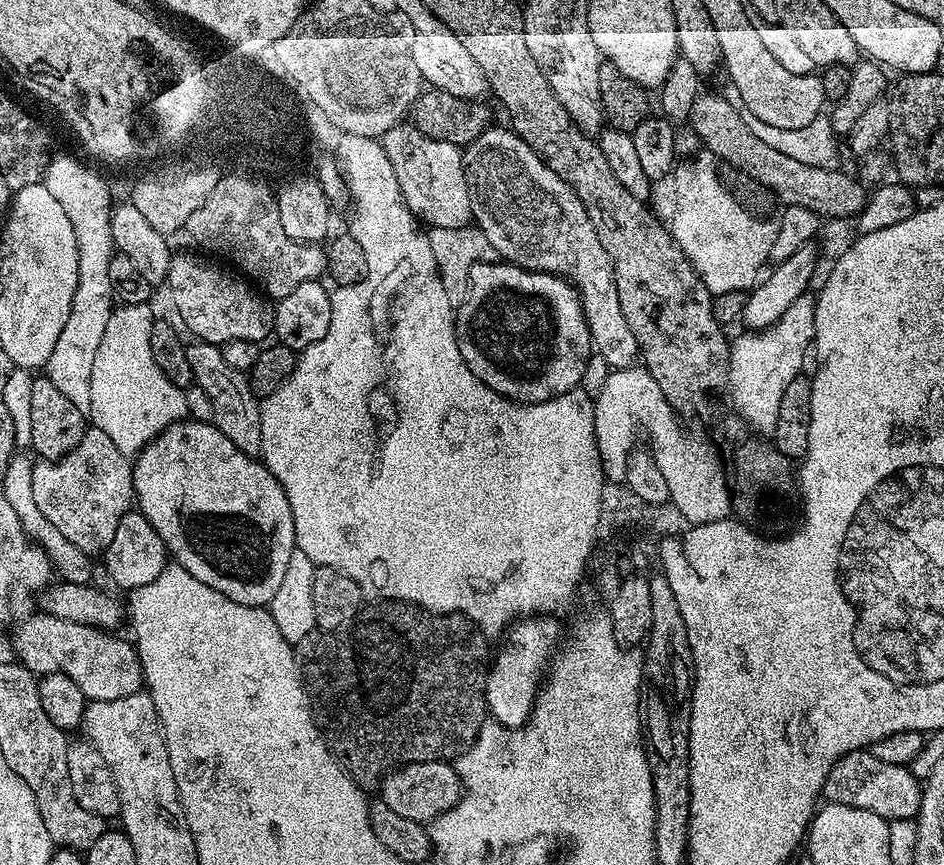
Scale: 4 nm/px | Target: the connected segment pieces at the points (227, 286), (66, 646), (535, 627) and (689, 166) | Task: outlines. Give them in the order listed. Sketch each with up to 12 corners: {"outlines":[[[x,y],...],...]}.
{"outlines":[[[192,252],[173,255],[172,304],[197,341],[260,344],[273,301]],[[33,614],[11,633],[37,677],[85,701],[141,691],[135,647],[90,624]],[[550,616],[529,617],[490,682],[504,722],[524,726],[560,636]],[[700,150],[675,165],[670,231],[713,296],[747,293],[776,220],[751,216]]]}

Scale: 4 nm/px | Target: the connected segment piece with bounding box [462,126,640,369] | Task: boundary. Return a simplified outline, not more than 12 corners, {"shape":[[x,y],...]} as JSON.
{"shape":[[511,127],[463,149],[501,261],[561,276],[595,355],[637,363],[610,254],[574,190]]}

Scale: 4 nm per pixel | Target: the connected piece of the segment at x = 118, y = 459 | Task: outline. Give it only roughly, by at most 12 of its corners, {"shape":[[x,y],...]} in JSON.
{"shape":[[89,427],[33,463],[34,502],[103,554],[134,504],[133,461]]}

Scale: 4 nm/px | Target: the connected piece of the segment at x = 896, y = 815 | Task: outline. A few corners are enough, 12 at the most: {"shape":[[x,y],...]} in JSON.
{"shape":[[871,750],[830,770],[823,799],[883,820],[920,811],[922,784]]}

